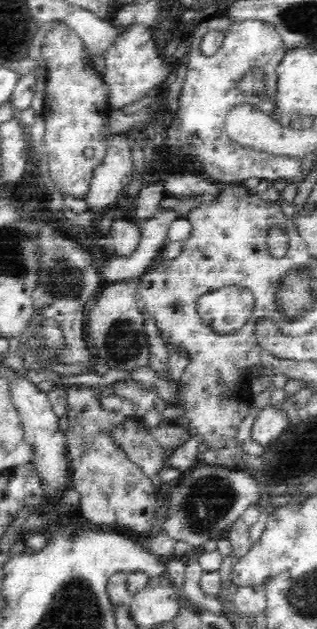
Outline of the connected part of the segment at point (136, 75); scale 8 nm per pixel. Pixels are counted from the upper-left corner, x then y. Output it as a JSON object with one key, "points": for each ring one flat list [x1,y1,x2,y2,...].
{"points":[[134,24,129,26,128,31,122,29,122,32,119,42,108,52,106,64,104,58,92,58,90,62,98,72,104,73,105,82,112,93,111,101,119,108,141,100,150,90,161,90,159,86,171,73,171,67,157,53,151,29]]}

